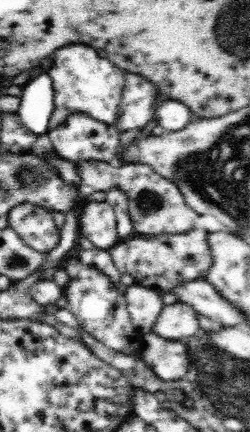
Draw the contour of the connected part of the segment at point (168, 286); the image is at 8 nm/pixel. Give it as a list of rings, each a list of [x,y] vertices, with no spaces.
[[[192,230],[188,234],[160,234],[160,236],[132,236],[122,244],[116,244],[108,248],[114,266],[120,274],[130,274],[136,282],[136,286],[144,288],[156,288],[162,294],[174,292],[176,286],[204,280],[206,272],[212,268],[212,252],[206,240],[206,230]]]

